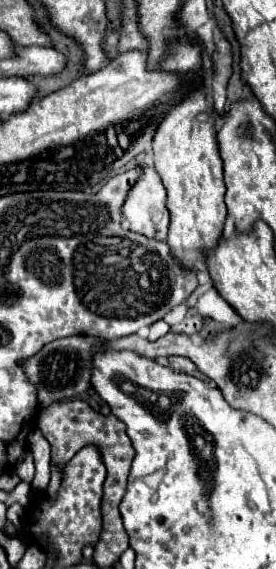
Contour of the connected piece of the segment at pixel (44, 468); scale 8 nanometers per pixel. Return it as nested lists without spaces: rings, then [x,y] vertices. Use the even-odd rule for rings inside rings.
[[[34,429],[28,435],[28,447],[30,447],[30,451],[34,455],[34,463],[36,463],[36,475],[32,479],[32,489],[44,491],[50,481],[50,445],[44,439],[40,429]]]

